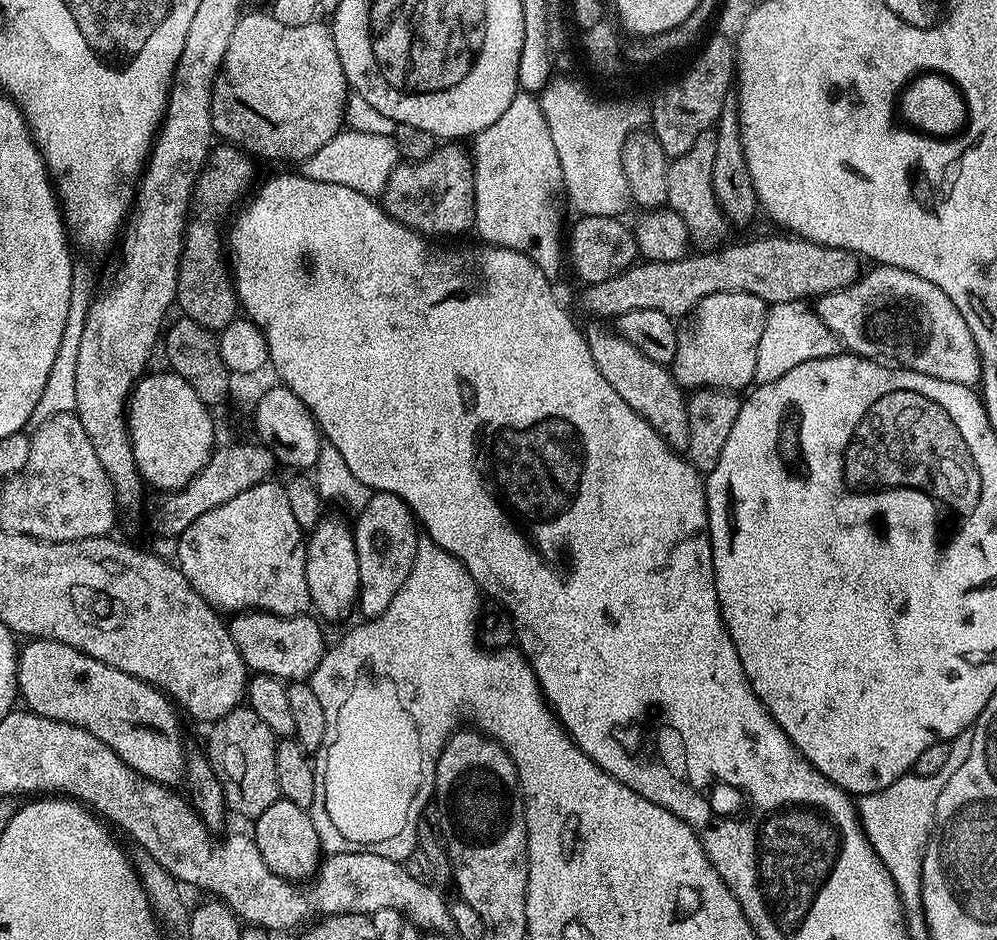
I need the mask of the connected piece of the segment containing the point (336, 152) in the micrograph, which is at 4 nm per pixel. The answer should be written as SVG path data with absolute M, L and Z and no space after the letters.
M341 130L322 150L310 154L299 165L300 175L314 178L318 182L334 182L338 186L350 186L354 190L364 192L373 198L383 193L386 182L390 182L390 174L402 163L398 146L392 136L383 136L377 132L353 132Z

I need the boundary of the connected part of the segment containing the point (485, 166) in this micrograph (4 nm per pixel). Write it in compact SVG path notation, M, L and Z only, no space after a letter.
M517 91L516 97L506 106L506 111L494 126L478 133L470 144L472 169L474 170L474 206L476 223L474 232L481 236L483 243L498 248L509 248L526 254L550 278L556 278L562 264L562 234L560 216L552 195L561 187L558 155L555 154L553 139L543 117L539 99L531 92Z

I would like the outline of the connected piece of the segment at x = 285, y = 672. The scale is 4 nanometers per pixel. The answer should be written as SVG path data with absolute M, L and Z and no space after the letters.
M245 610L235 613L227 621L226 627L230 638L234 638L238 654L242 654L244 665L253 673L277 676L285 682L304 682L312 677L326 651L324 632L319 623L321 621L312 614L276 616L272 612Z

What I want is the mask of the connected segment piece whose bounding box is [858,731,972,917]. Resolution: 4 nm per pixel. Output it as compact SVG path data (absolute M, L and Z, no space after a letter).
M971 731L958 734L948 744L950 758L946 758L946 766L942 766L942 770L938 774L926 774L925 776L909 774L898 778L893 784L886 786L882 790L878 790L874 794L866 794L859 797L858 815L860 817L860 824L864 828L866 835L868 835L868 840L872 844L873 850L880 855L880 860L884 863L884 867L891 874L892 880L900 892L900 901L904 903L904 911L909 917L919 917L922 912L920 906L922 858L924 857L925 848L928 847L928 838L932 834L932 825L936 818L938 794L942 794L942 786L946 786L946 782L950 782L950 778L956 773L958 766L962 766L962 762L966 762L966 758L970 754L971 745Z

